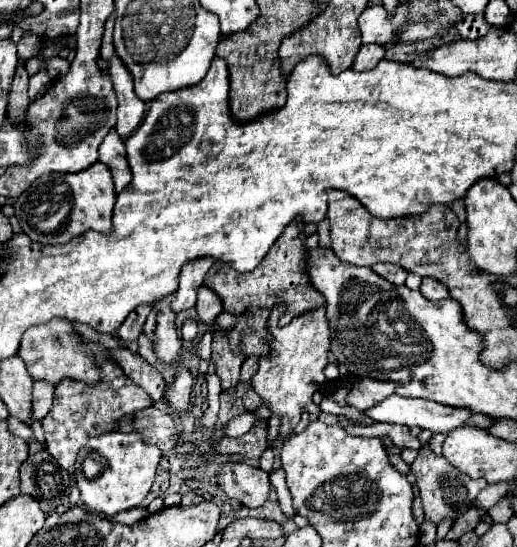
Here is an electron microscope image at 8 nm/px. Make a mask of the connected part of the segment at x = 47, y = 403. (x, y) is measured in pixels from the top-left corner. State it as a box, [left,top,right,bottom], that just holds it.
[33,381,55,419]

